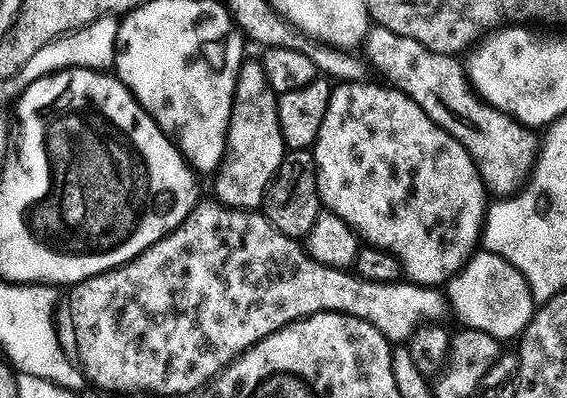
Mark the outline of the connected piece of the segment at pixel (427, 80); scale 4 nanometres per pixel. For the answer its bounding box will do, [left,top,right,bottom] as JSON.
[367,27,542,197]

